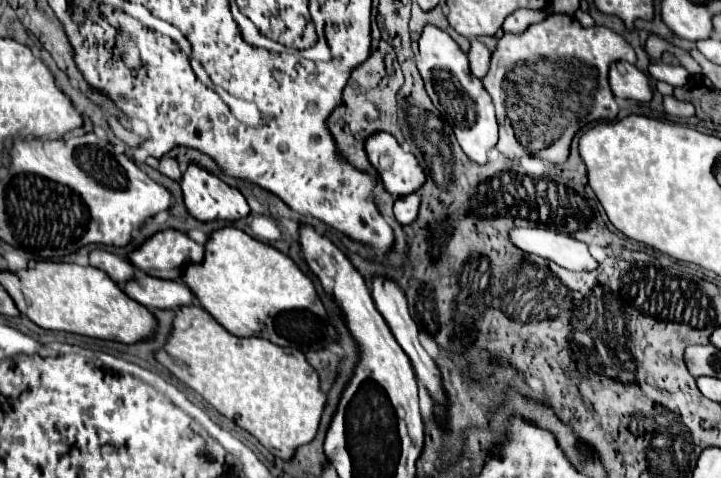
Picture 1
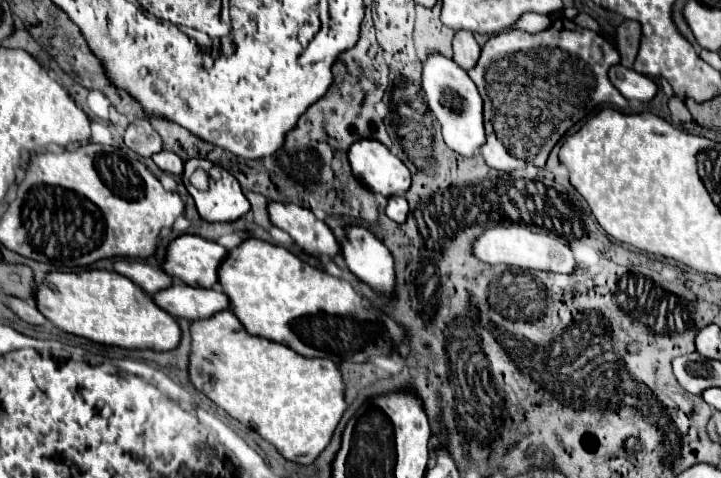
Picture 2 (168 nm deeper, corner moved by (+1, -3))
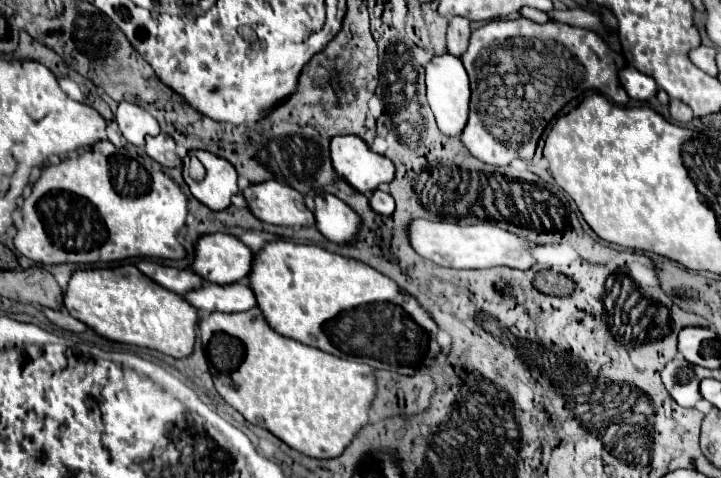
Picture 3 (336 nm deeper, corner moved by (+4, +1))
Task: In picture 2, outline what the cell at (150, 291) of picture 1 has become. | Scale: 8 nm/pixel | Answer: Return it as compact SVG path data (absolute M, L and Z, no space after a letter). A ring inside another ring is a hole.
M173 283L167 289L161 289L153 295L153 301L169 315L185 319L211 317L213 313L229 307L229 301L221 289L187 287L183 283Z

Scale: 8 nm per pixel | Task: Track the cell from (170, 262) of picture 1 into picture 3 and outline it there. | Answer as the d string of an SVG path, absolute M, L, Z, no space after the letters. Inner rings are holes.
M208 233L198 239L192 269L212 283L236 283L248 277L254 251L236 235Z

